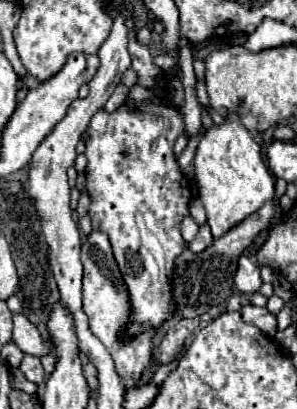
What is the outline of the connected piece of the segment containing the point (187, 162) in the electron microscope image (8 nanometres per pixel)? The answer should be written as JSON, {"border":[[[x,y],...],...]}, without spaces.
{"border":[[[201,134],[199,136],[195,136],[195,138],[191,138],[189,140],[189,144],[187,144],[187,148],[185,148],[185,152],[179,156],[179,168],[181,168],[181,172],[193,182],[193,154],[195,154],[195,148],[197,148],[197,142],[199,142],[199,138],[201,138]]]}

